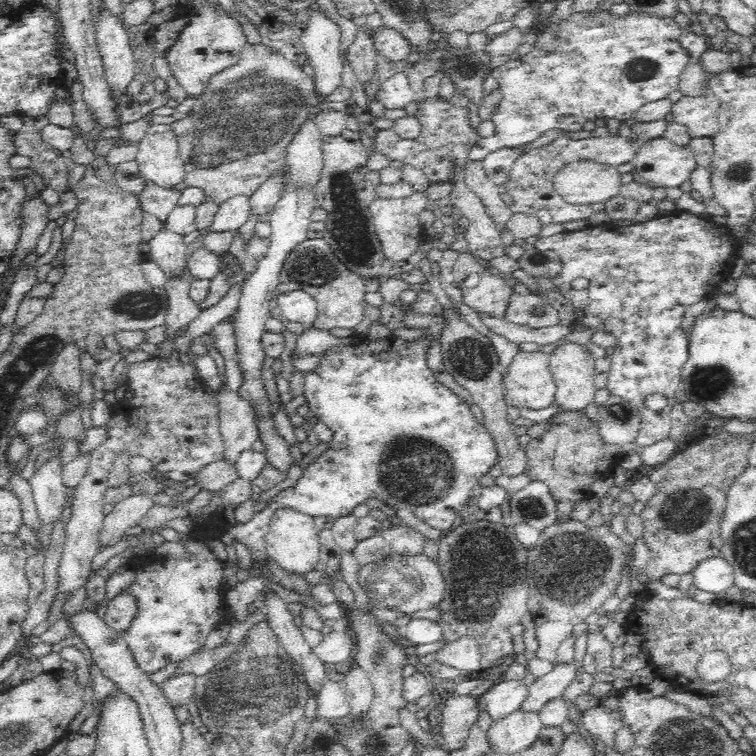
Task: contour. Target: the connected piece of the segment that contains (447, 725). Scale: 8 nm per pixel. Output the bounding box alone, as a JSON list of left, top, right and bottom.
[436,694,478,753]

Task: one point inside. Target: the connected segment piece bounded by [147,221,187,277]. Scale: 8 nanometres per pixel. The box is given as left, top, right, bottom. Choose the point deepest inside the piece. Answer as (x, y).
(167, 249)

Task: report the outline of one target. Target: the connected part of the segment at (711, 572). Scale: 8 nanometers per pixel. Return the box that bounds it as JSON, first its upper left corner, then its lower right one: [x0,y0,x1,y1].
[691,557,735,595]

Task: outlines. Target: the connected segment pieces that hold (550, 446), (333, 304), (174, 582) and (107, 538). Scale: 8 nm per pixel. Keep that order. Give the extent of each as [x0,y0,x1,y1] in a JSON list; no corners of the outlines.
[[524,410,626,522],[269,238,366,335],[120,476,252,675],[101,492,154,546]]

